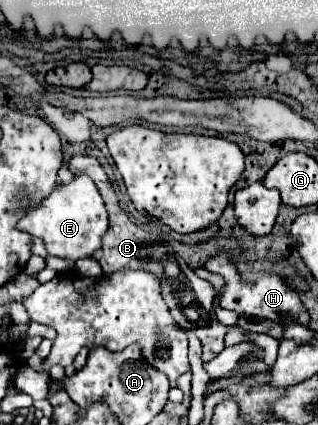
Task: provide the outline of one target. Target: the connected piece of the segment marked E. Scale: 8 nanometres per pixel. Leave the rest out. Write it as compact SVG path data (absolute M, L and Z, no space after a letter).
M86 175L74 177L70 183L58 185L38 209L28 211L20 221L18 227L34 237L40 237L46 245L48 257L60 257L78 261L88 257L92 251L102 247L102 237L108 231L108 213L104 199L94 185L94 181Z

